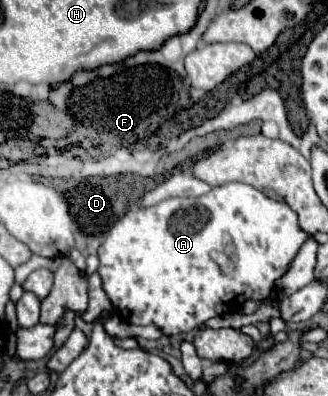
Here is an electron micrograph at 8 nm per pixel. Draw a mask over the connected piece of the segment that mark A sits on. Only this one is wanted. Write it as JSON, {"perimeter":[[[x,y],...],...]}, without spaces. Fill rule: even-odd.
{"perimeter":[[[227,183],[227,185],[221,185],[221,187],[213,187],[203,197],[169,197],[169,199],[165,199],[165,201],[153,205],[153,207],[147,207],[147,209],[129,209],[111,227],[111,231],[107,233],[107,239],[99,245],[99,249],[97,249],[97,257],[99,257],[97,273],[99,273],[101,281],[103,281],[103,291],[107,293],[109,301],[115,307],[115,311],[127,323],[133,323],[133,325],[157,325],[163,331],[163,335],[171,337],[171,335],[179,335],[179,333],[187,333],[191,329],[197,329],[211,317],[237,311],[239,303],[243,303],[245,299],[265,299],[265,297],[269,297],[269,293],[273,291],[273,281],[277,277],[281,277],[289,269],[289,263],[295,259],[295,255],[299,253],[299,249],[301,249],[301,245],[305,243],[307,237],[309,235],[299,229],[297,213],[293,213],[289,209],[289,205],[265,197],[259,189],[255,189],[251,185]]]}

